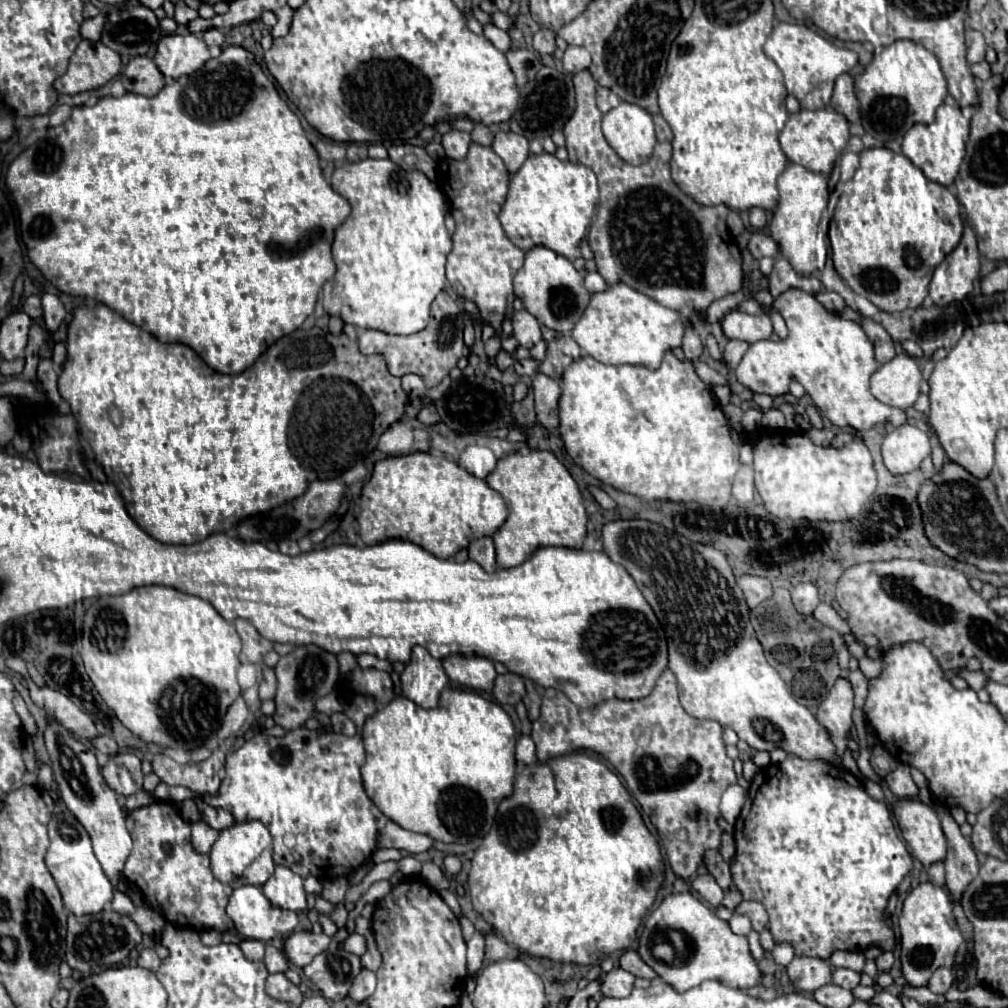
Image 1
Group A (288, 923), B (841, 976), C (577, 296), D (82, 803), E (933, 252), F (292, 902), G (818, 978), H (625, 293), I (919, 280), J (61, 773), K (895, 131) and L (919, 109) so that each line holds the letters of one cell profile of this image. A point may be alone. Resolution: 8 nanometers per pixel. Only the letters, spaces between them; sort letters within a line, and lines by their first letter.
A
B
C
D J
E I
F
G
H
K L

